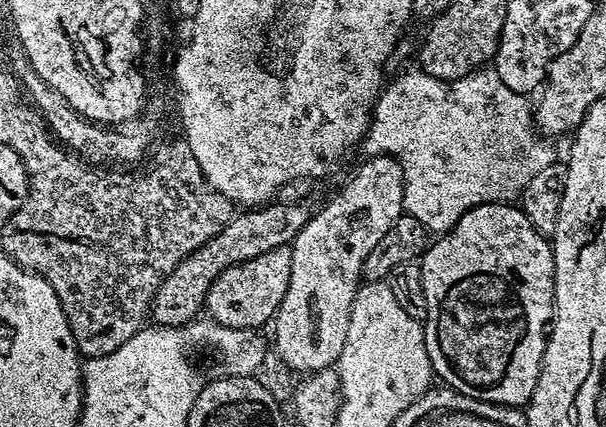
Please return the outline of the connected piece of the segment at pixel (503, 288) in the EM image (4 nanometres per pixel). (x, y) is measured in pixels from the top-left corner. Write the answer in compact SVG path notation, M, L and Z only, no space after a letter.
M497 202L472 208L450 231L433 240L418 260L426 294L422 327L433 373L447 387L475 400L527 405L540 377L546 333L554 319L554 254L549 237L534 230L515 203Z

